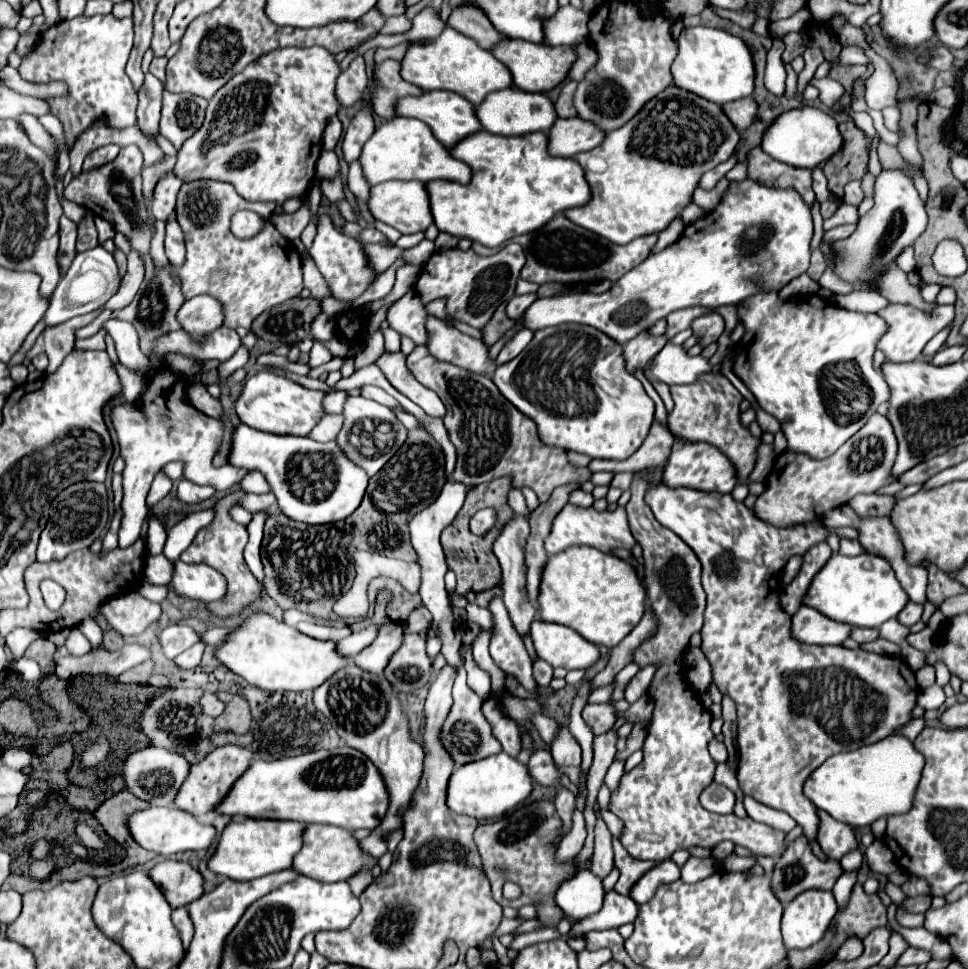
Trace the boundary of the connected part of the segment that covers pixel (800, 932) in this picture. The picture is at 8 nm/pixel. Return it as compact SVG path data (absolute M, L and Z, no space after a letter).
M808 890L796 896L782 916L782 938L788 950L804 950L822 940L838 906L831 891Z

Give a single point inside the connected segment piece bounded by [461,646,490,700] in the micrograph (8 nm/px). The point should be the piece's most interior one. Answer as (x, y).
(479, 680)

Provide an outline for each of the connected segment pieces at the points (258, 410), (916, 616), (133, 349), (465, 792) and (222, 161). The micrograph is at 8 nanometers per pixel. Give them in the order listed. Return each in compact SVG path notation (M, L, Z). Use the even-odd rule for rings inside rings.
M258 372L250 376L244 384L242 396L236 402L238 418L248 424L250 428L270 432L270 434L292 434L292 436L306 436L324 416L322 398L326 392L322 390L308 390L290 378L276 376L270 372Z
M908 602L904 606L904 610L898 614L898 622L904 624L904 626L912 626L912 624L916 624L920 620L920 616L922 616L922 604Z
M114 318L114 320L108 320L104 328L114 338L118 358L126 368L138 372L148 364L148 358L142 354L142 350L138 346L138 334L132 328L132 324Z
M506 752L488 756L484 760L468 762L456 768L448 780L446 804L456 814L466 814L476 820L492 820L502 816L506 810L516 808L532 792L532 780L524 764L510 758Z
M320 46L284 48L260 56L214 94L202 128L190 136L178 152L178 162L174 166L176 176L184 182L204 178L230 182L242 198L252 202L276 202L282 206L288 198L302 200L308 194L316 160L322 152L324 126L330 116L340 110L340 104L334 96L338 74L340 64L336 62L334 54Z

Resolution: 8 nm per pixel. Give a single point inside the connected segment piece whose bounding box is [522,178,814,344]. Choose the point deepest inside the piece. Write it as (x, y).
(758, 238)

